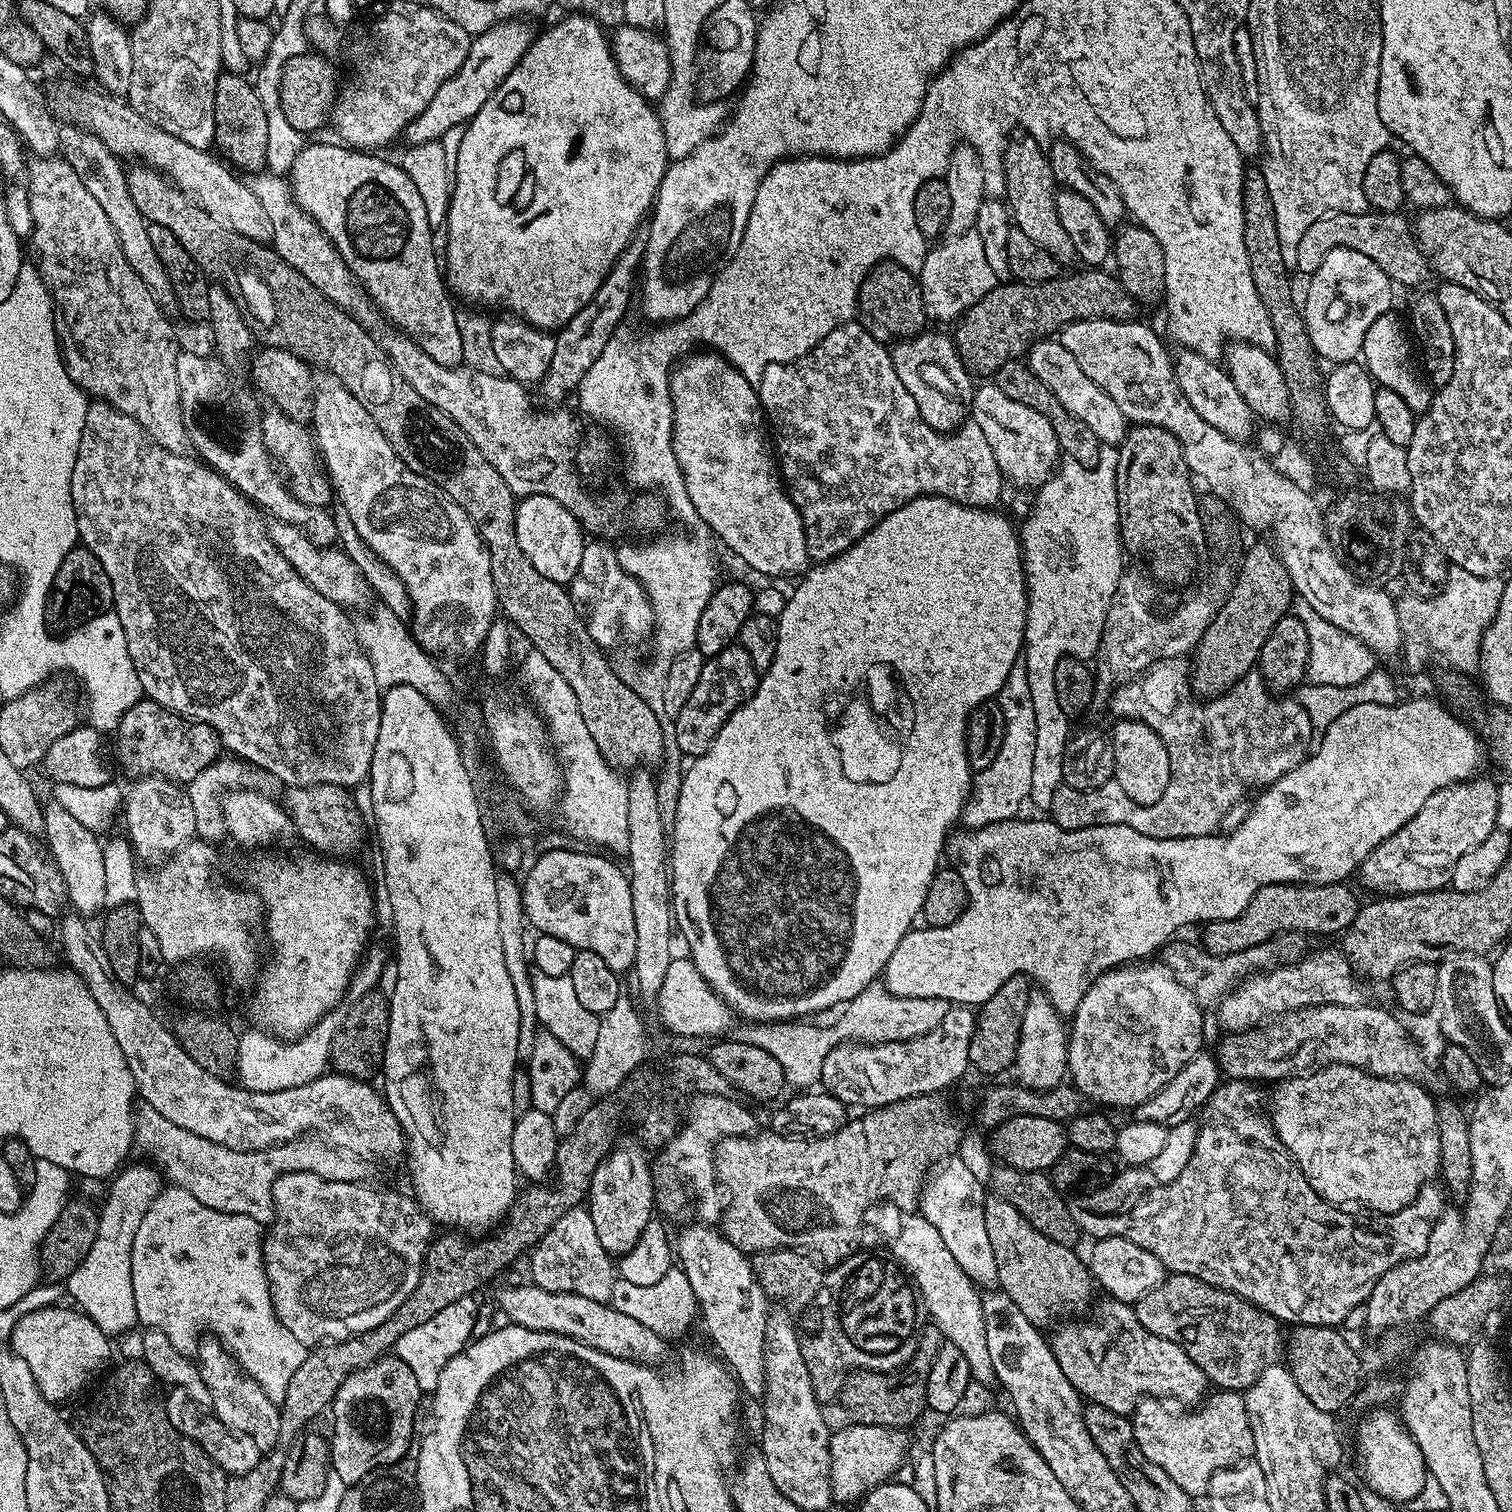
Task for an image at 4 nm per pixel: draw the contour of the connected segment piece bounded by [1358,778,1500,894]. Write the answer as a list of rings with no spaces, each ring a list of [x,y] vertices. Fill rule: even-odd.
[[[1476,778],[1465,780],[1462,784],[1451,784],[1438,789],[1426,806],[1410,818],[1390,838],[1383,840],[1377,848],[1365,858],[1358,869],[1362,883],[1380,892],[1390,890],[1392,894],[1411,894],[1413,892],[1435,892],[1449,883],[1447,869],[1456,864],[1462,854],[1470,854],[1474,846],[1482,846],[1490,834],[1497,831],[1496,815],[1500,812],[1500,796],[1490,781],[1479,784]]]

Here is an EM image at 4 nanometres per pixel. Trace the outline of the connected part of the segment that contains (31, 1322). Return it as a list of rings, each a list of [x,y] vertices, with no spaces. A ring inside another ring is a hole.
[[[69,1307],[36,1308],[33,1312],[26,1313],[12,1328],[11,1351],[17,1352],[26,1362],[26,1366],[30,1366],[30,1374],[34,1374],[38,1390],[42,1390],[42,1394],[53,1402],[61,1402],[60,1400],[68,1400],[71,1396],[78,1395],[96,1375],[99,1377],[109,1367],[108,1359],[112,1352],[114,1356],[114,1344],[110,1337],[98,1328],[87,1313]]]

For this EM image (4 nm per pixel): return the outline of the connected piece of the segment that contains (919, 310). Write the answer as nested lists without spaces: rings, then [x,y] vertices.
[[[881,262],[864,277],[860,284],[860,296],[856,300],[859,323],[881,342],[908,340],[925,331],[930,317],[924,309],[920,281],[901,264]]]

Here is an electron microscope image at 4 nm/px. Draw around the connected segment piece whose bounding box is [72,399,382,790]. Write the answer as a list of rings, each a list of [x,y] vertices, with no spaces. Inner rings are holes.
[[[93,399],[89,403],[82,442],[74,462],[72,505],[76,507],[79,543],[94,553],[98,562],[102,562],[102,570],[110,574],[112,603],[125,634],[132,642],[139,636],[164,636],[164,640],[168,640],[168,644],[175,644],[176,652],[180,652],[180,664],[184,664],[184,672],[188,672],[188,688],[192,688],[192,692],[200,692],[200,688],[204,688],[204,692],[221,694],[219,703],[206,714],[206,722],[216,731],[221,745],[227,751],[228,748],[232,751],[229,753],[233,757],[246,760],[256,768],[264,768],[268,775],[284,786],[301,784],[300,788],[305,790],[316,784],[333,784],[352,790],[355,784],[363,785],[374,758],[374,742],[378,742],[380,733],[382,691],[374,678],[370,658],[357,640],[357,629],[353,622],[351,624],[348,621],[344,613],[347,611],[341,605],[323,597],[275,548],[267,536],[265,521],[260,521],[261,513],[235,486],[215,468],[205,466],[199,459],[193,459],[188,454],[171,452],[155,444],[140,423],[122,414],[107,400]]]

